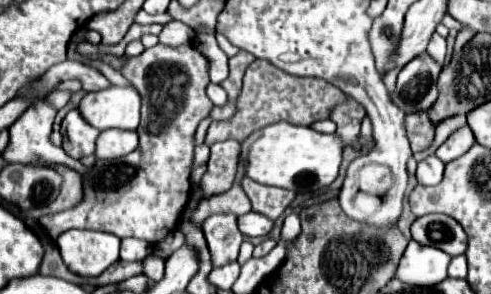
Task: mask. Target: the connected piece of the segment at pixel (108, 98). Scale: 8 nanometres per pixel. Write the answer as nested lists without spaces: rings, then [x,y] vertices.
[[[109,87],[97,93],[85,93],[77,111],[99,131],[125,129],[135,131],[139,125],[141,97],[135,87]]]

